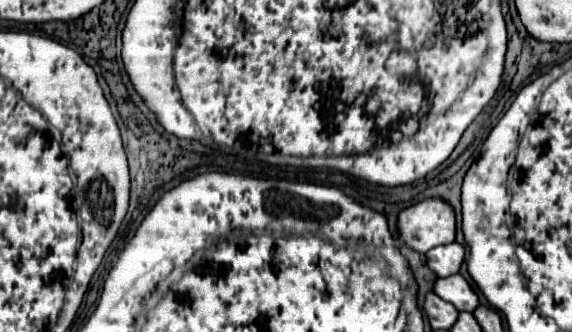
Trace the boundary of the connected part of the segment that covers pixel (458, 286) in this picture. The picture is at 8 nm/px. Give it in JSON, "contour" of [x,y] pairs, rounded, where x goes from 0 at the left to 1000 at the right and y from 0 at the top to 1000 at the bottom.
{"contour":[[[806,828],[764,840],[757,858],[757,877],[774,907],[785,907],[788,919],[795,919],[799,937],[827,937],[837,919],[834,883],[823,870],[823,858]]]}

